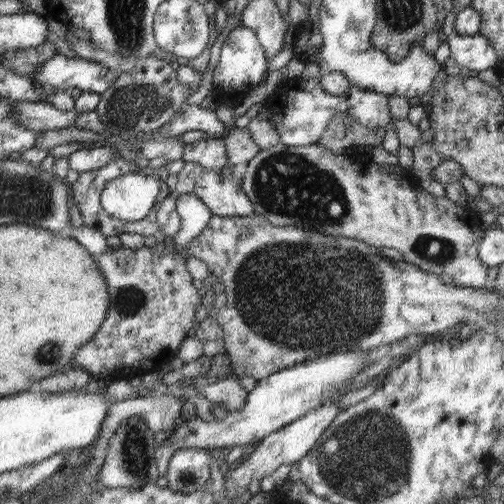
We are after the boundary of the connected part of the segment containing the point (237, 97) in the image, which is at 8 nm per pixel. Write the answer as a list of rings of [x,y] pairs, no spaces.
[[[239,25],[234,28],[222,44],[220,59],[218,60],[218,64],[213,73],[214,84],[212,93],[216,94],[216,102],[218,102],[219,105],[229,103],[232,107],[240,104],[251,90],[254,90],[266,79],[268,76],[268,66],[269,60],[266,58],[264,49],[260,46],[257,34],[251,28],[246,26]]]

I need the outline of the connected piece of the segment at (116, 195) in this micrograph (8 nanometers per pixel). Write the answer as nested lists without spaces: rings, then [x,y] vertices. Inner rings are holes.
[[[120,175],[102,190],[101,206],[112,218],[138,224],[154,208],[159,192],[158,175]]]

